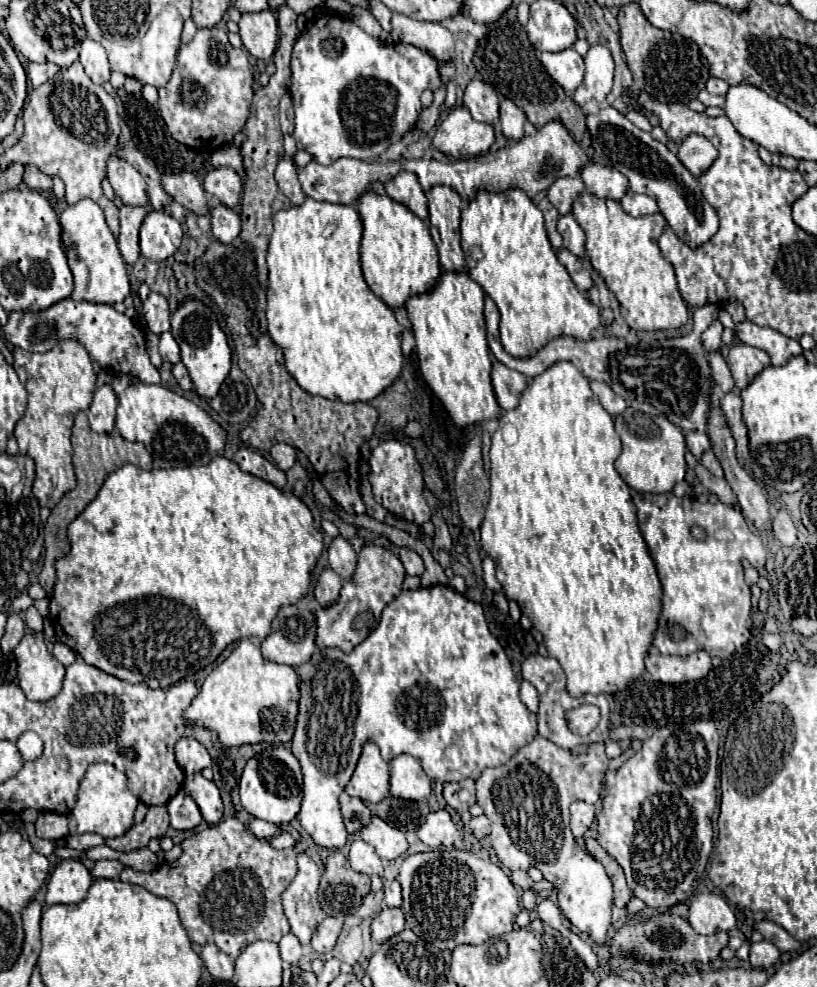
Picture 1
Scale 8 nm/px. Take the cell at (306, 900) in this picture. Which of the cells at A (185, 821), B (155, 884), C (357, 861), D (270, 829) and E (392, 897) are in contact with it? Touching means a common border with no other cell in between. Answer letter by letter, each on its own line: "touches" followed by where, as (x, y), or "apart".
A: apart
B: touches (283, 890)
C: apart
D: apart
E: apart

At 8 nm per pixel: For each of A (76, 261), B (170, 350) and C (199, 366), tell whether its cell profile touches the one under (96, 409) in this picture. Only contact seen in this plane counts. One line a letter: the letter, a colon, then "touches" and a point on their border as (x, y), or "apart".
A: apart
B: apart
C: apart

